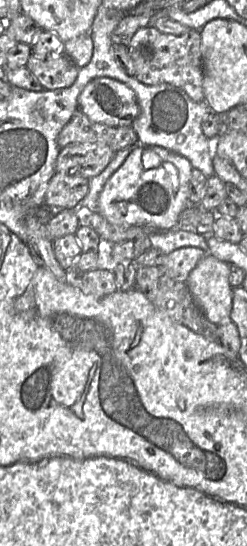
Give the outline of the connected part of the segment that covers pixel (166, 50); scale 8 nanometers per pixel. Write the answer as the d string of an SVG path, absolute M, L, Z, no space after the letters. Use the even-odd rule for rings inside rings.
M147 25L135 32L127 47L135 67L134 76L138 81L146 85L168 83L183 89L193 101L204 101L204 69L198 30L189 29L183 34L174 35Z

